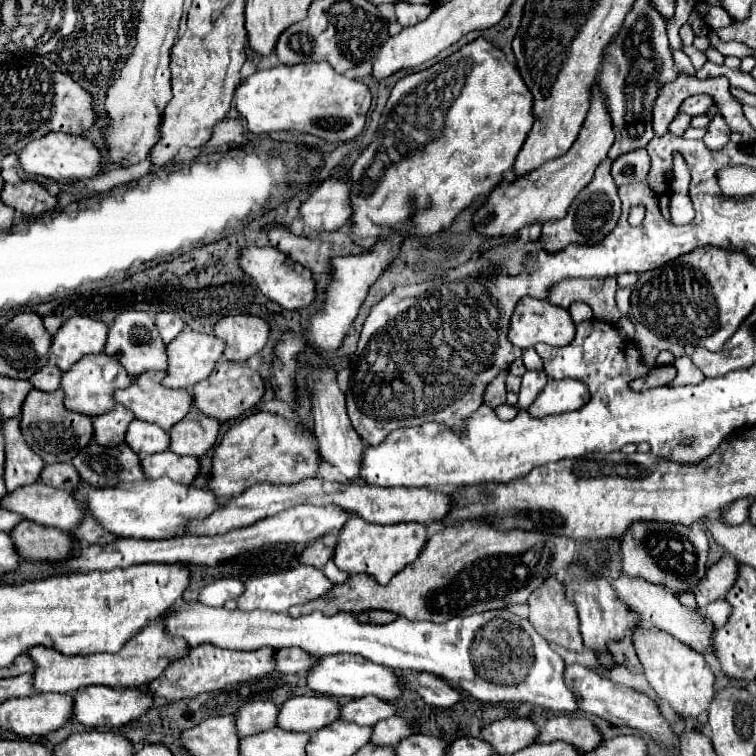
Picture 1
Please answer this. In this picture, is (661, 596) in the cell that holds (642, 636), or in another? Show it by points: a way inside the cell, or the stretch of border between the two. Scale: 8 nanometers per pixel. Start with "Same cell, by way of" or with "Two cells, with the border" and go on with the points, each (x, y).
Two cells, with the border (643, 624), (654, 626), (659, 630), (669, 633), (704, 656)

